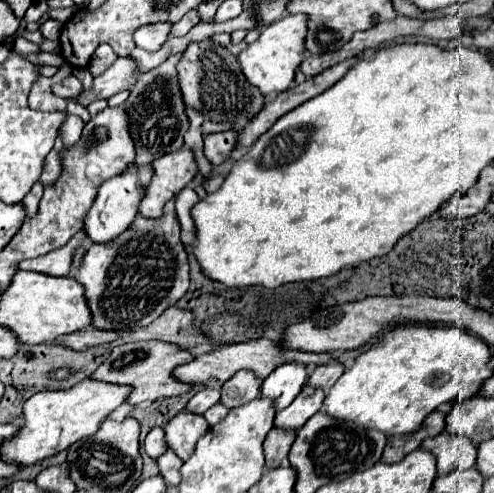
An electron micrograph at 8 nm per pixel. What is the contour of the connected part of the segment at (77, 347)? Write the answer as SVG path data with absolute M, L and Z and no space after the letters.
M92 325L78 331L78 333L70 333L70 335L62 335L58 337L54 343L60 345L60 347L66 347L66 349L72 349L72 351L84 351L88 347L94 347L94 345L104 345L104 343L110 343L114 339L118 339L122 333L102 333L100 329L94 329Z

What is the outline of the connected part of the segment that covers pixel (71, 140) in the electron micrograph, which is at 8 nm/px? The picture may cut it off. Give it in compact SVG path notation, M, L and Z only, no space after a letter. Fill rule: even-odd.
M68 115L68 119L62 125L62 141L64 145L74 145L82 135L84 123L76 115Z

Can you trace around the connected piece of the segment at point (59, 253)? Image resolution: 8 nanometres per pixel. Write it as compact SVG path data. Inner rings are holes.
M78 231L76 237L72 237L68 241L68 245L64 245L62 249L50 251L50 253L46 253L42 257L36 257L36 259L26 259L26 261L20 263L20 269L44 273L44 275L50 275L50 277L68 277L70 275L72 253L80 245L82 239L84 239L84 233Z

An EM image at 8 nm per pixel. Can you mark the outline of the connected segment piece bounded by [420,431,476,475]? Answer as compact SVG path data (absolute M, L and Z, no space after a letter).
M442 431L438 437L430 437L422 441L420 447L430 451L438 459L438 475L446 475L456 467L458 453L462 451L462 447L472 447L472 453L476 449L466 435L456 435L448 431Z

